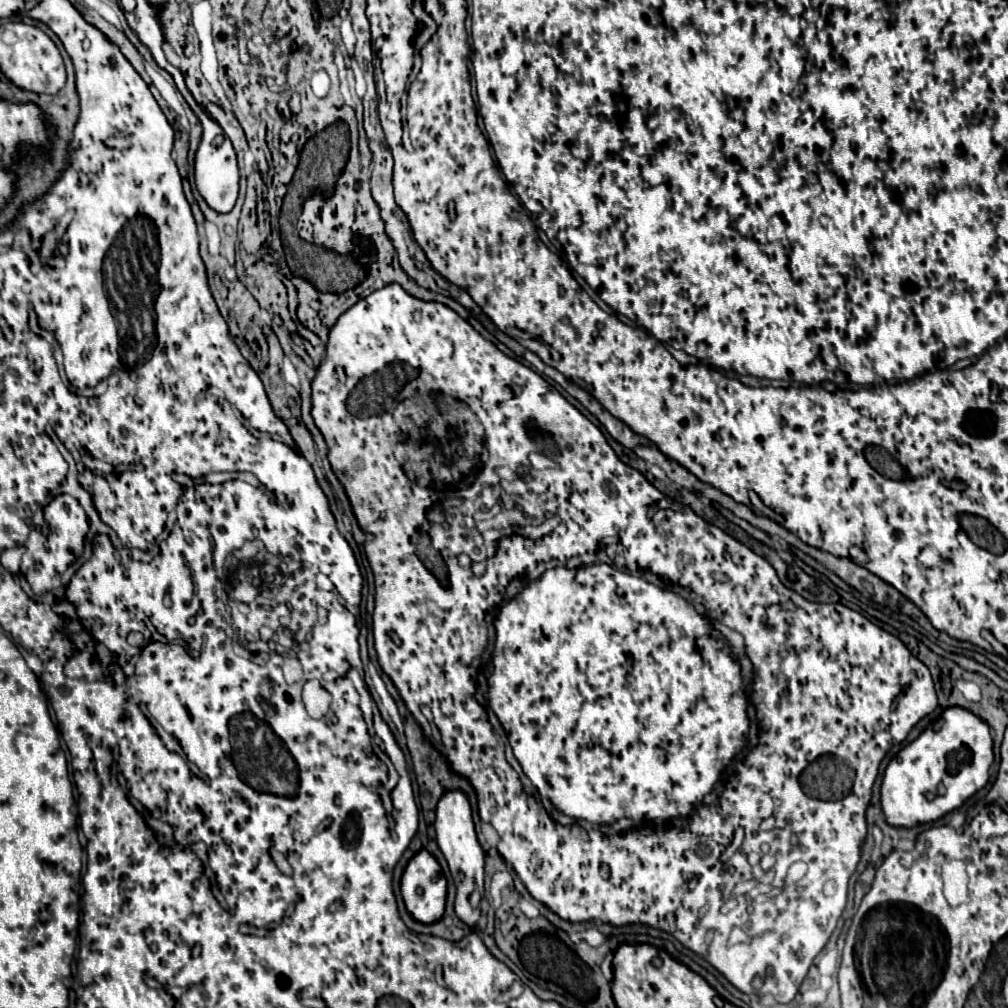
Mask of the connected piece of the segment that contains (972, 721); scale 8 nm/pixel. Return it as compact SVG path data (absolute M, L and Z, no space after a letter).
M950 707L940 717L940 729L926 729L886 767L880 787L886 823L892 827L916 827L938 821L988 783L992 763L994 751L988 723L968 709Z

